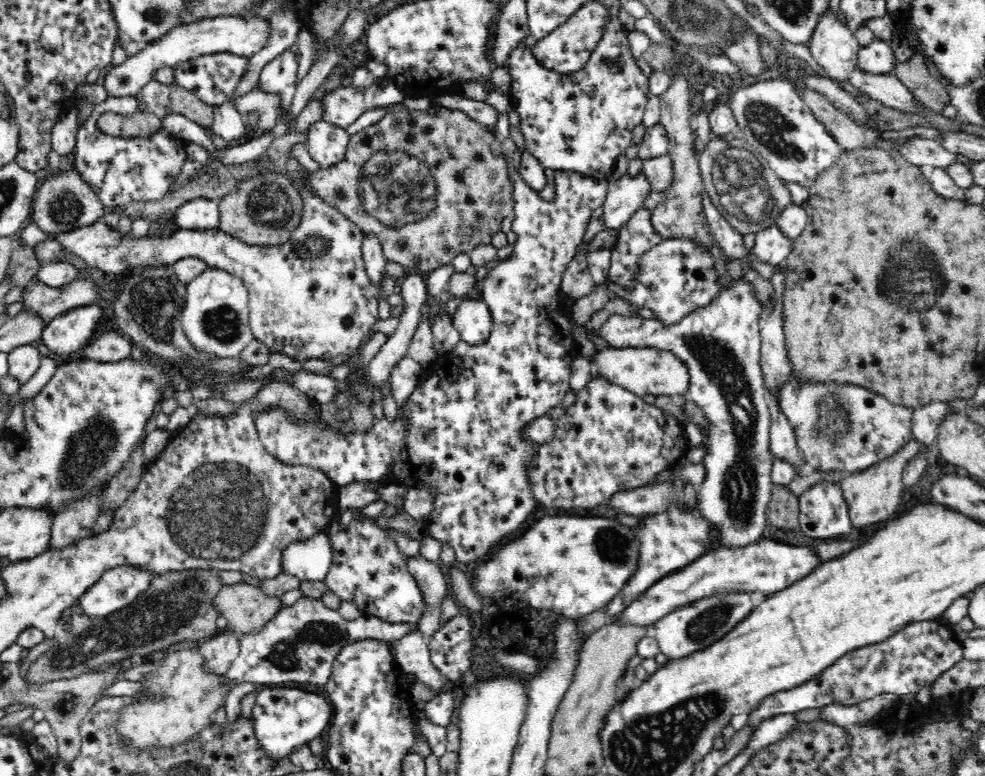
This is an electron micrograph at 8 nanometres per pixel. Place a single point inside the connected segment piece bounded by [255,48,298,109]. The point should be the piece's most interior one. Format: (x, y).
(278, 76)

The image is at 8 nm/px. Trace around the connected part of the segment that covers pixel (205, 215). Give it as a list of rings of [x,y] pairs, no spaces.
[[[194,198],[175,210],[179,228],[184,230],[216,230],[220,226],[219,200]]]

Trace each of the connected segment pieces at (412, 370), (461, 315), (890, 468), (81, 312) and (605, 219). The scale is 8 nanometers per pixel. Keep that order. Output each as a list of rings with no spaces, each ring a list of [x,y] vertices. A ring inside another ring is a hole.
[[[408,356],[402,358],[392,368],[388,383],[390,384],[392,395],[396,399],[397,407],[405,401],[405,398],[410,396],[414,387],[418,386],[422,369],[422,365]]]
[[[484,298],[462,301],[452,321],[460,331],[461,339],[470,345],[485,343],[493,327],[490,305]]]
[[[912,438],[906,442],[905,446],[894,451],[892,456],[879,461],[870,469],[855,473],[841,480],[841,488],[844,492],[846,503],[848,503],[854,529],[860,530],[861,528],[870,527],[874,524],[877,525],[881,522],[887,522],[892,518],[903,496],[901,475],[905,472],[911,461],[914,461],[921,455],[930,454],[930,452],[932,450],[930,450],[928,444]]]
[[[96,303],[74,307],[44,327],[40,338],[54,355],[64,356],[79,351],[95,335],[103,314],[103,308]]]
[[[640,172],[640,176],[630,178],[627,173],[616,179],[609,179],[608,192],[602,205],[601,219],[587,230],[602,226],[604,230],[620,230],[628,224],[631,216],[641,208],[642,199],[650,191],[648,181]]]

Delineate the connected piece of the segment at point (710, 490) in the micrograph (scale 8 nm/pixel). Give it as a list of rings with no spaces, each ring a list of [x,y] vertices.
[[[746,279],[735,282],[724,289],[710,305],[688,314],[678,324],[665,328],[654,319],[641,316],[621,316],[612,313],[610,318],[595,330],[606,342],[607,346],[620,348],[654,347],[669,350],[678,355],[688,365],[690,371],[690,390],[686,398],[694,401],[702,409],[707,423],[701,426],[704,434],[704,456],[702,465],[706,469],[706,478],[697,488],[696,509],[706,519],[706,523],[716,532],[716,539],[710,544],[710,551],[728,550],[728,548],[746,548],[764,536],[762,530],[769,526],[767,512],[772,500],[775,484],[773,483],[773,467],[775,457],[770,449],[770,409],[768,409],[768,391],[764,387],[762,365],[760,365],[760,320],[764,312],[764,303],[758,297],[752,281]]]

